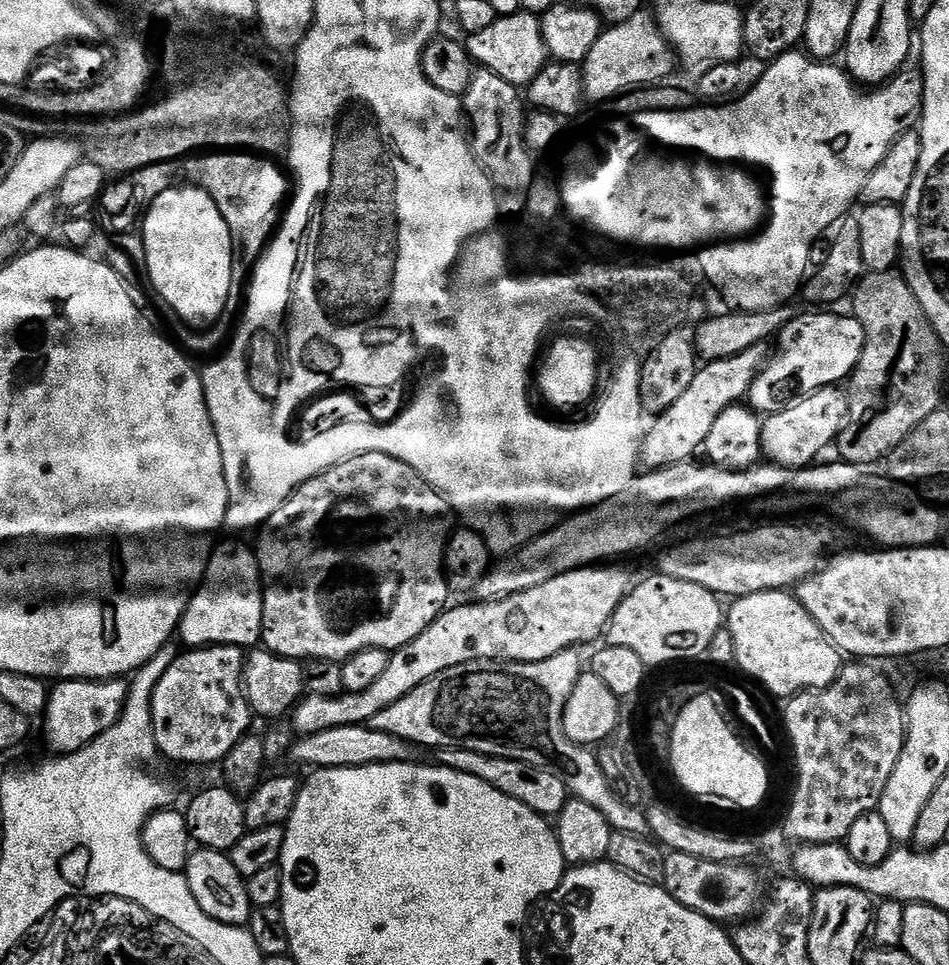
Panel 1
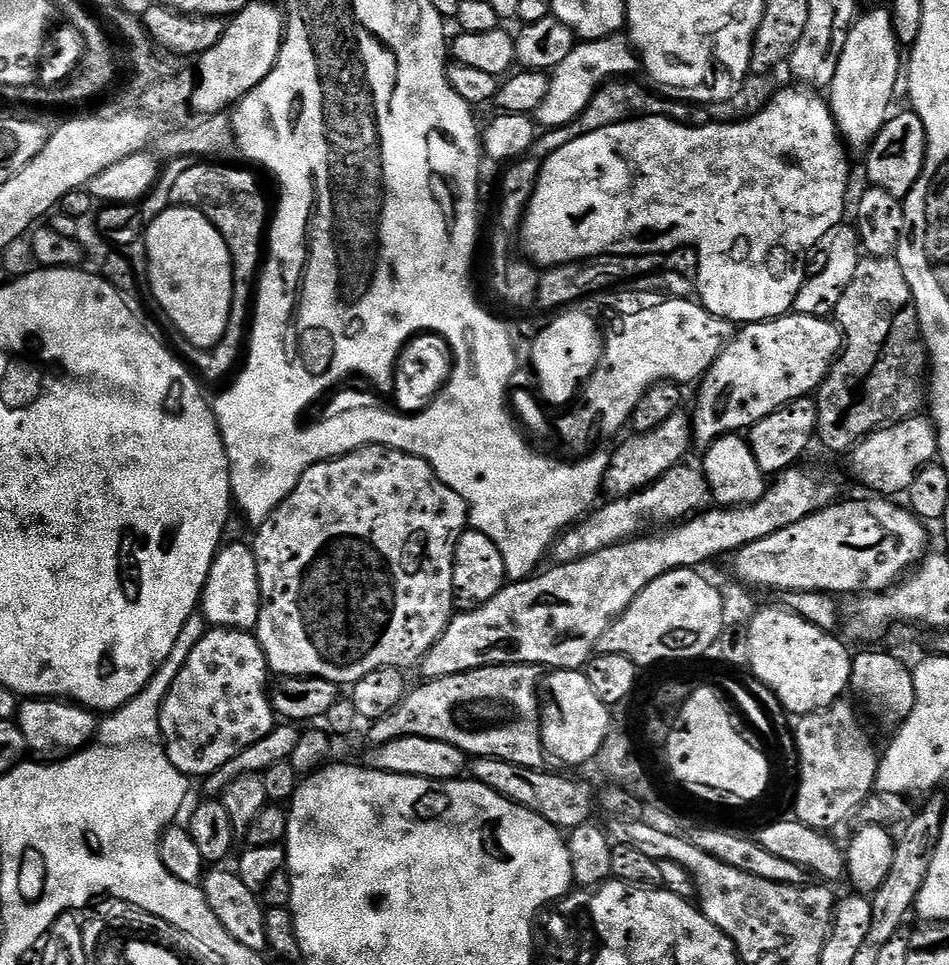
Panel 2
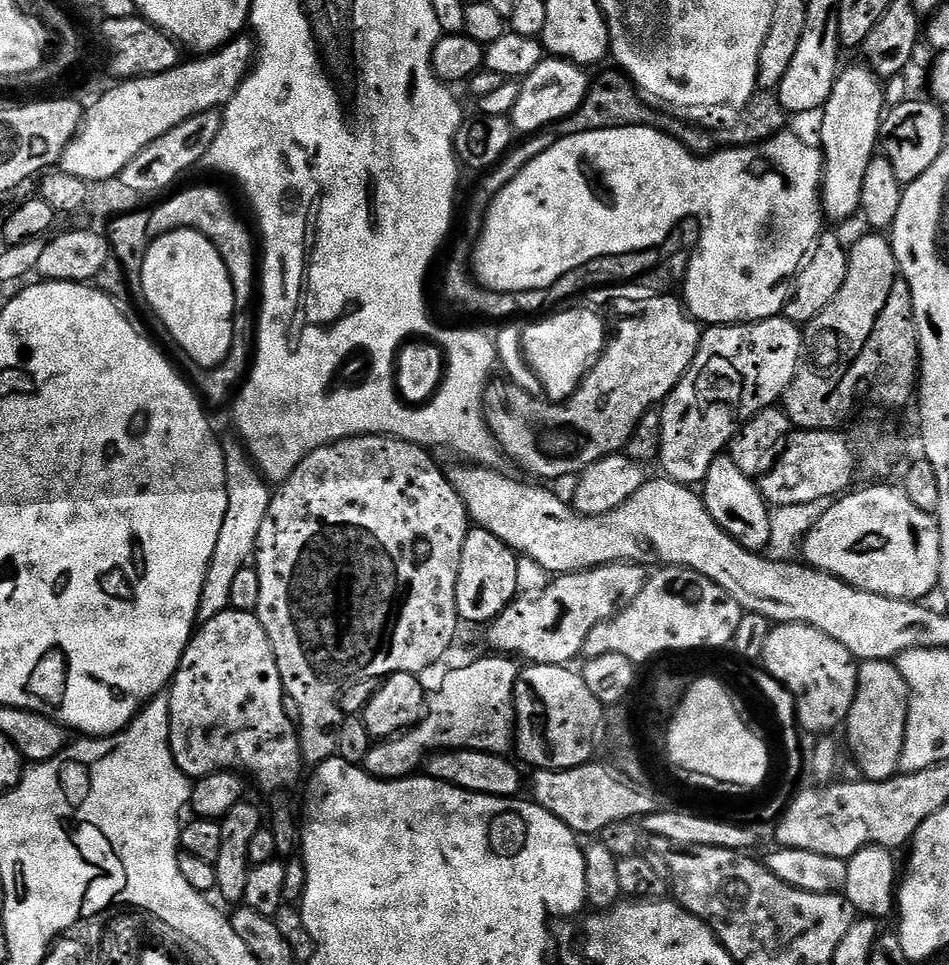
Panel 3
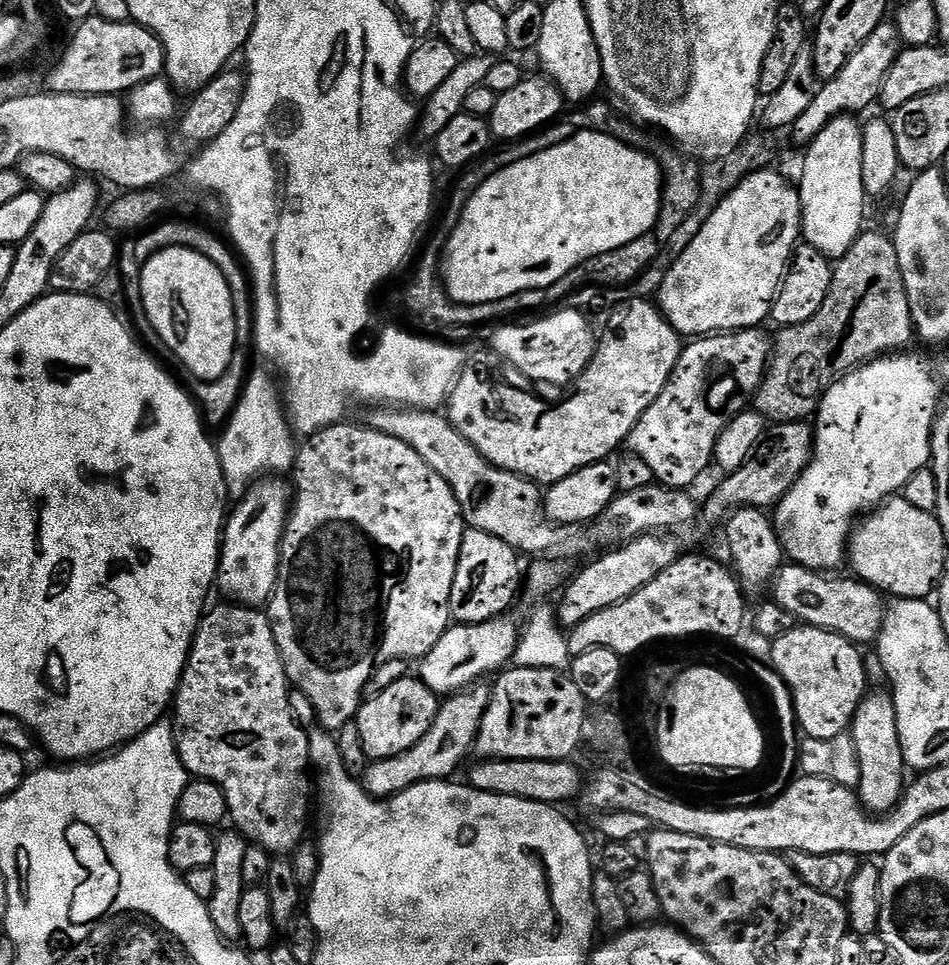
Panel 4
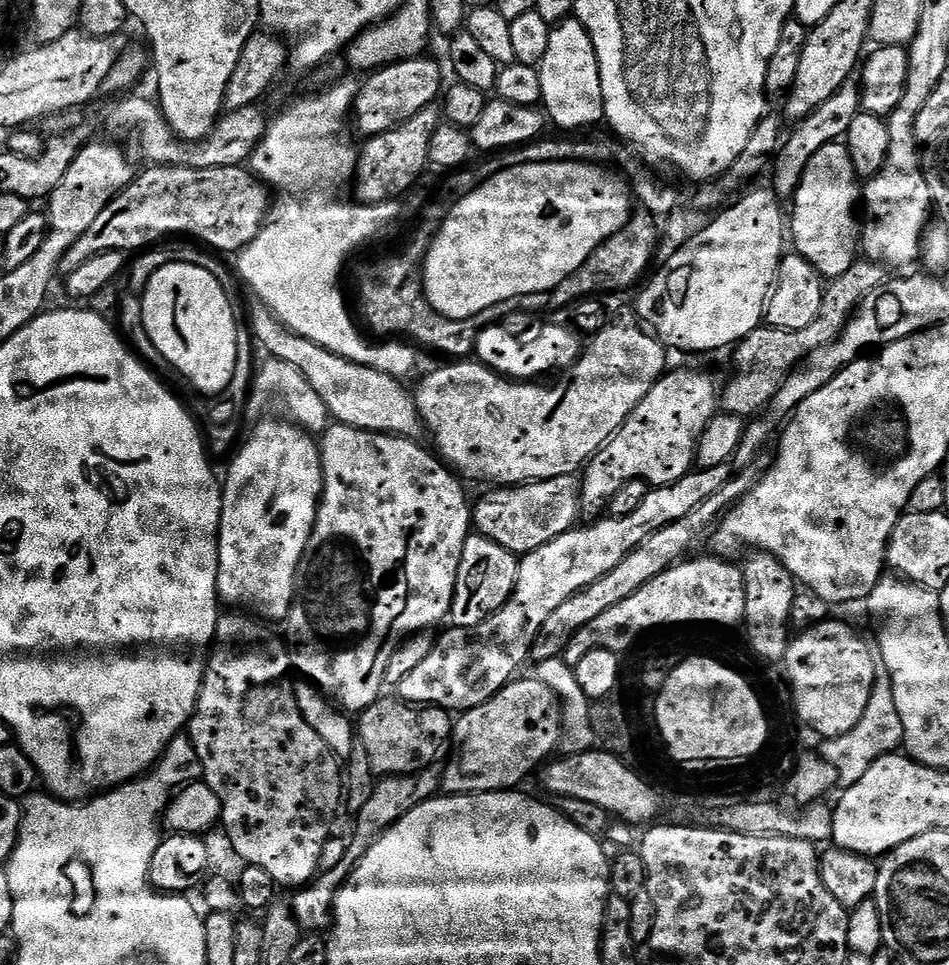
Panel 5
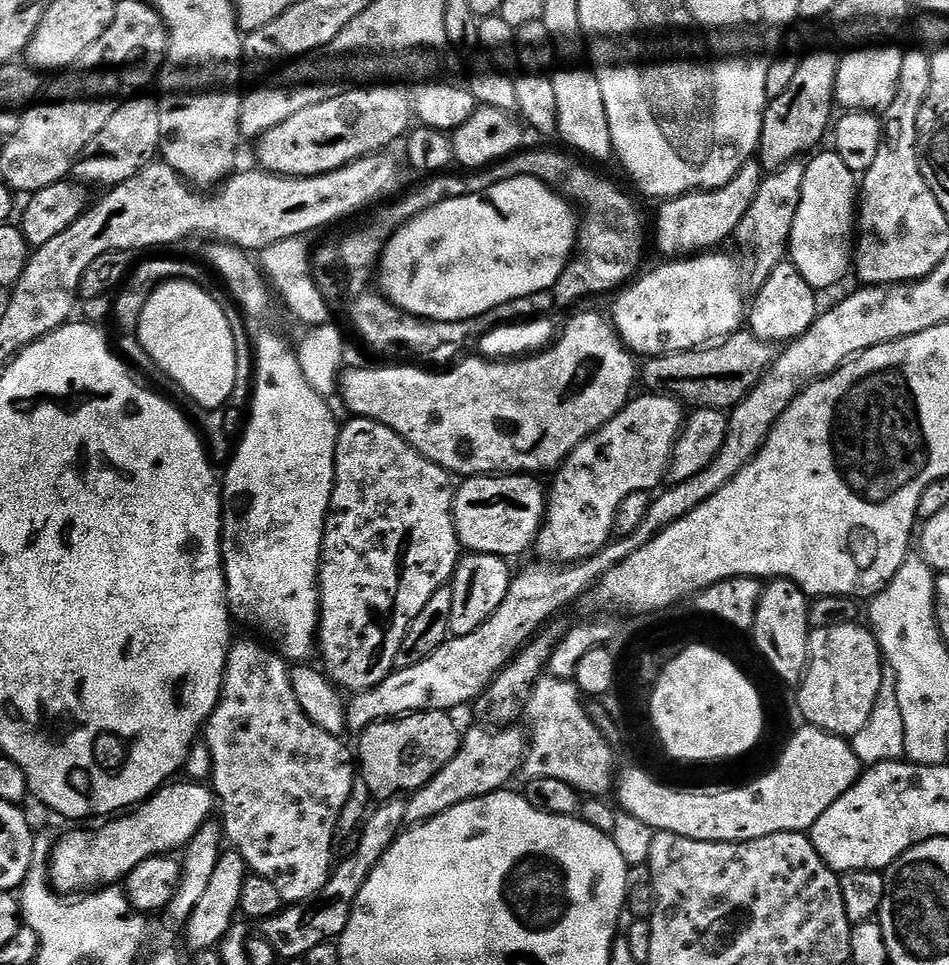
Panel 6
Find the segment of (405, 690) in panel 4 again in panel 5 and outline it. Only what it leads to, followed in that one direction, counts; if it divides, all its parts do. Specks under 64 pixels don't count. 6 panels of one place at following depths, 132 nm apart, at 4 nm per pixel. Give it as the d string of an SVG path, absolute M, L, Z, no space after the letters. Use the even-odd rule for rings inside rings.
M399 698L375 700L364 712L359 713L360 736L358 743L366 746L370 766L377 777L412 776L431 768L437 762L440 751L452 739L454 720L445 709L431 706L405 704Z

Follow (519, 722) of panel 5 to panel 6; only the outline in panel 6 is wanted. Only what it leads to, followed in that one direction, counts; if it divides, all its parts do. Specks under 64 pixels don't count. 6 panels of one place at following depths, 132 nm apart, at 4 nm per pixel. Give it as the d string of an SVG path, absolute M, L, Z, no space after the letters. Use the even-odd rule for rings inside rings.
M520 726L473 727L463 733L458 754L454 754L454 758L450 758L450 762L446 762L426 786L407 797L406 821L409 825L425 824L462 802L507 789L511 785L508 783L517 779L529 745L525 729Z

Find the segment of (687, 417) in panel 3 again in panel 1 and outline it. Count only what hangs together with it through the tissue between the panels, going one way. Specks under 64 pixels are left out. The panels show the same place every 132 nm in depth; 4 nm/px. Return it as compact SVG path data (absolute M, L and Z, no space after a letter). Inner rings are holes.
M816 310L813 316L797 315L778 334L780 353L773 355L750 386L747 407L757 414L771 414L787 408L801 396L847 381L862 358L866 330L855 315L839 316L836 310Z

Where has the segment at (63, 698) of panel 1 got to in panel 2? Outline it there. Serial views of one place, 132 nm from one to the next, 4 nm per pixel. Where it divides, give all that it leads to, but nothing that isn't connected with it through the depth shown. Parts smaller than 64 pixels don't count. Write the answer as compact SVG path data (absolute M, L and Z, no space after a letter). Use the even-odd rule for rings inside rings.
M59 698L21 699L16 709L15 721L26 738L29 753L44 762L64 760L75 752L82 752L98 736L97 713L91 708Z

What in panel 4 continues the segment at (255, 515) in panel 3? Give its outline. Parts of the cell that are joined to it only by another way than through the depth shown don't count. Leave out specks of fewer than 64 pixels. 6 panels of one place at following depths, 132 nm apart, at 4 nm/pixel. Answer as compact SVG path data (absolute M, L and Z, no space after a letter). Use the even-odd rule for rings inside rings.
M255 369L249 375L224 430L216 445L231 503L239 503L251 484L265 474L286 476L286 473L289 475L295 469L298 442L292 439L294 430L287 417L279 387L276 388L268 373Z

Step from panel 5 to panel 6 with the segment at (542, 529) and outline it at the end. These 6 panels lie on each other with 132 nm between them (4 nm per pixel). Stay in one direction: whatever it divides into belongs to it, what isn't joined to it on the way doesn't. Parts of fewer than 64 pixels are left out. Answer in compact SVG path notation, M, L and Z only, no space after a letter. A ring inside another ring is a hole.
M493 474L487 477L486 482L481 482L479 479L476 479L476 478L465 479L463 483L461 483L464 485L462 485L461 488L459 485L458 491L455 493L455 496L454 496L454 504L455 504L454 515L456 518L456 527L460 533L461 545L468 546L468 544L476 544L479 542L479 540L481 540L481 542L484 543L484 544L481 544L484 546L492 546L488 544L496 543L497 548L494 548L495 555L503 556L505 558L513 558L512 556L520 556L523 554L524 551L527 550L527 548L529 551L529 549L533 547L536 535L538 535L540 532L540 525L543 521L544 514L546 511L546 488L545 488L545 485L543 486L540 485L539 482L536 480L539 480L539 479L537 479L537 477L532 474L516 474L516 475Z

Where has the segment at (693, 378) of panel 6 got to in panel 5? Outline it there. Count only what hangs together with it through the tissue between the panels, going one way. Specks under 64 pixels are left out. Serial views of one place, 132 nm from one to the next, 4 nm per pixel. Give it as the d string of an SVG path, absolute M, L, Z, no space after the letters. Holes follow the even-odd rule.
M867 258L857 259L850 270L846 270L846 274L835 277L825 287L822 310L818 310L818 318L814 318L810 326L805 326L802 330L778 330L767 326L755 328L735 349L737 352L732 360L732 377L729 378L728 385L725 388L723 385L722 388L723 411L745 418L761 415L771 404L774 394L778 394L784 379L796 371L814 350L837 340L862 298L866 298L870 290L883 284L885 279L885 265L875 264Z

